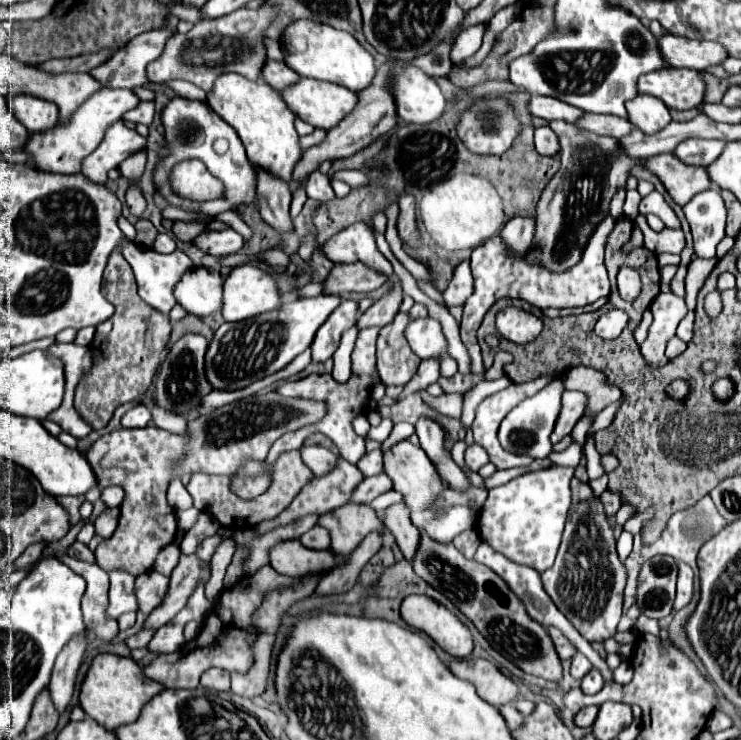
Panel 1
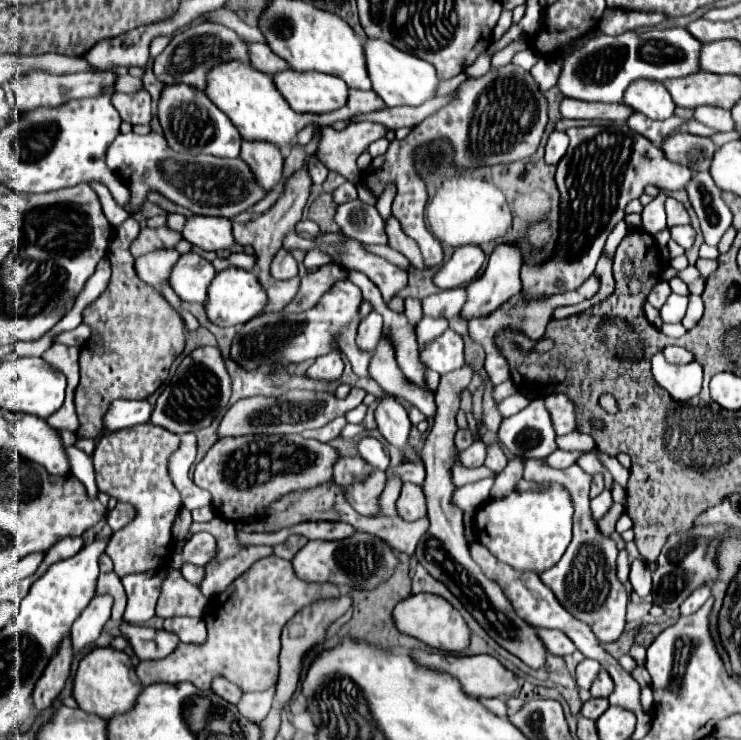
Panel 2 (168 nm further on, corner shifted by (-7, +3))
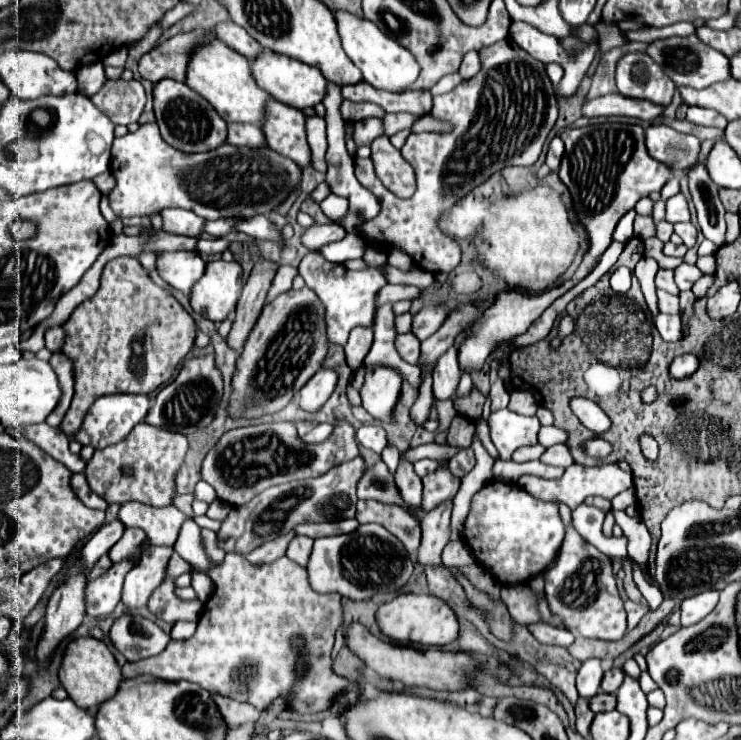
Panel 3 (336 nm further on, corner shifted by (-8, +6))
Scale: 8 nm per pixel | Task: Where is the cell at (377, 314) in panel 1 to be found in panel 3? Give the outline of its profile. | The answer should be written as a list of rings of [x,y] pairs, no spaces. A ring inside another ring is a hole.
[[[357,327],[351,331],[349,341],[345,345],[345,359],[351,371],[359,369],[363,365],[365,353],[369,353],[369,345],[373,343],[373,331],[365,327]]]

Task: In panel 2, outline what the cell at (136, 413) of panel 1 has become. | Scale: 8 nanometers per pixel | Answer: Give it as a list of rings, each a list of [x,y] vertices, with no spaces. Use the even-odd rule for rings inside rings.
[[[114,400],[104,416],[106,430],[114,432],[120,428],[144,424],[150,420],[152,406],[146,400]]]

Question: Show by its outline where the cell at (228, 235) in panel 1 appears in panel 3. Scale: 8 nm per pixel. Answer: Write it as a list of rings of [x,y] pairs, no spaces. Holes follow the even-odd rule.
[[[163,209],[161,217],[163,217],[163,227],[161,227],[163,231],[187,237],[197,237],[205,223],[205,219],[185,209]]]

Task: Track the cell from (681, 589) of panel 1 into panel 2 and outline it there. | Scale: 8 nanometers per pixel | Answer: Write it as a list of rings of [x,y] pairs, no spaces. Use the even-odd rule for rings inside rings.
[[[702,584],[700,588],[696,588],[684,602],[682,602],[682,606],[680,606],[680,614],[692,614],[692,612],[696,612],[706,600],[710,598],[710,586],[708,584]]]

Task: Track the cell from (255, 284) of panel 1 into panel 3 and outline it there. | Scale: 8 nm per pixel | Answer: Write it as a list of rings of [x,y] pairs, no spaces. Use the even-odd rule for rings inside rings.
[[[219,259],[205,265],[205,273],[201,281],[193,285],[189,301],[195,313],[219,323],[233,315],[237,299],[241,297],[241,289],[241,265]]]

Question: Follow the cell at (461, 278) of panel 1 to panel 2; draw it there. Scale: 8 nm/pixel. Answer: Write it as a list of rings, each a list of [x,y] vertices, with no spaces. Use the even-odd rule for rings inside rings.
[[[458,286],[452,290],[444,290],[442,294],[434,294],[422,300],[422,310],[428,316],[444,316],[444,318],[452,318],[460,312],[460,308],[464,306],[466,300],[466,286]]]

